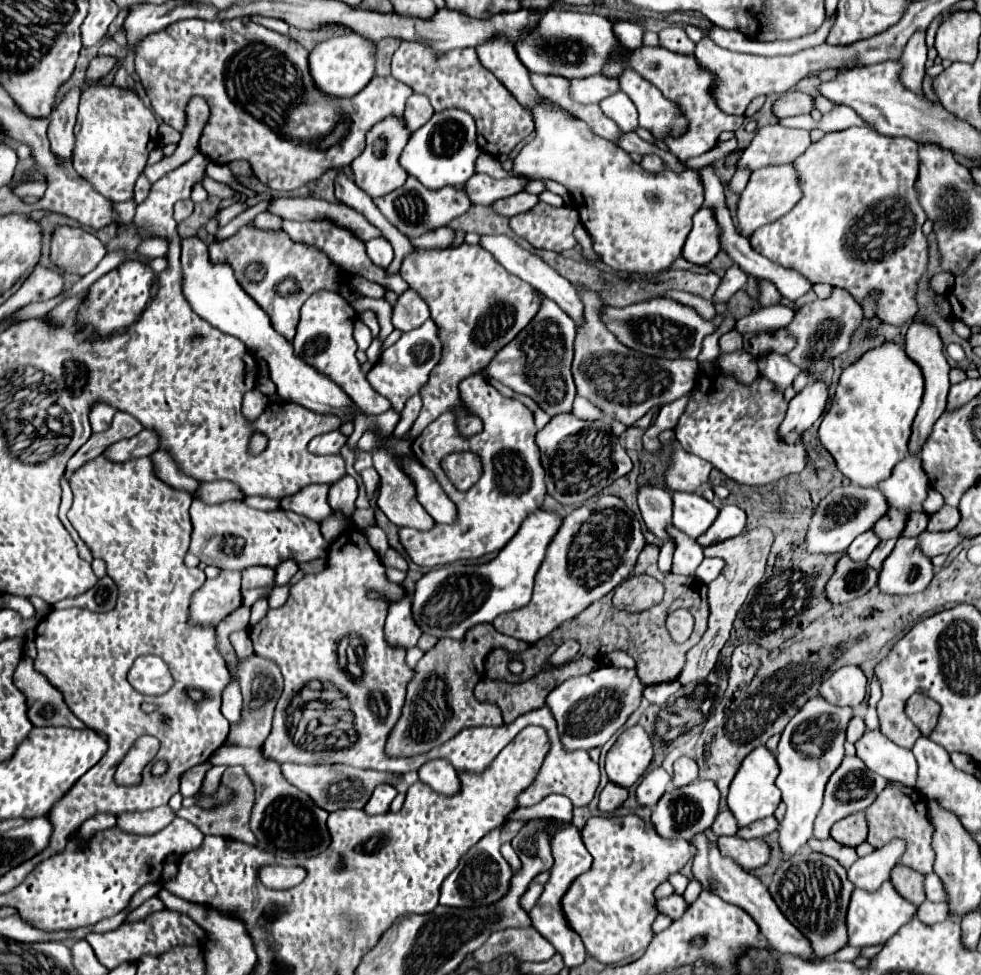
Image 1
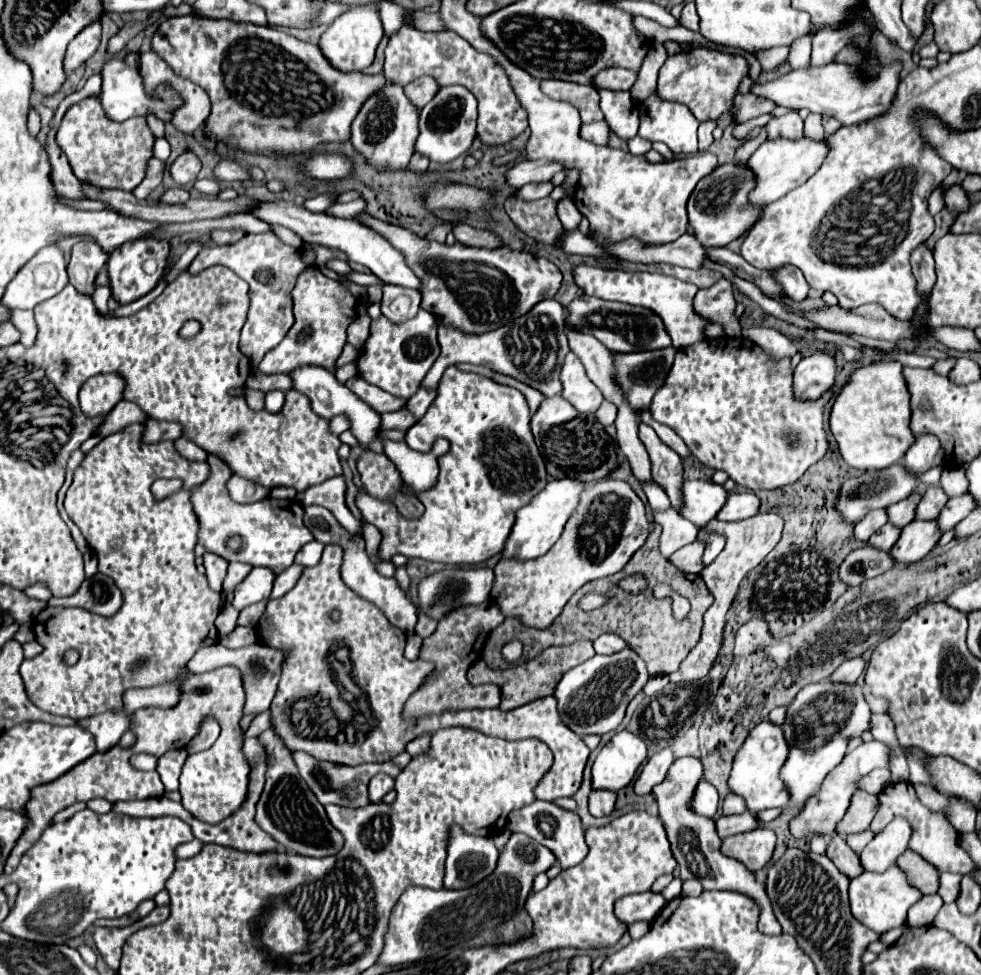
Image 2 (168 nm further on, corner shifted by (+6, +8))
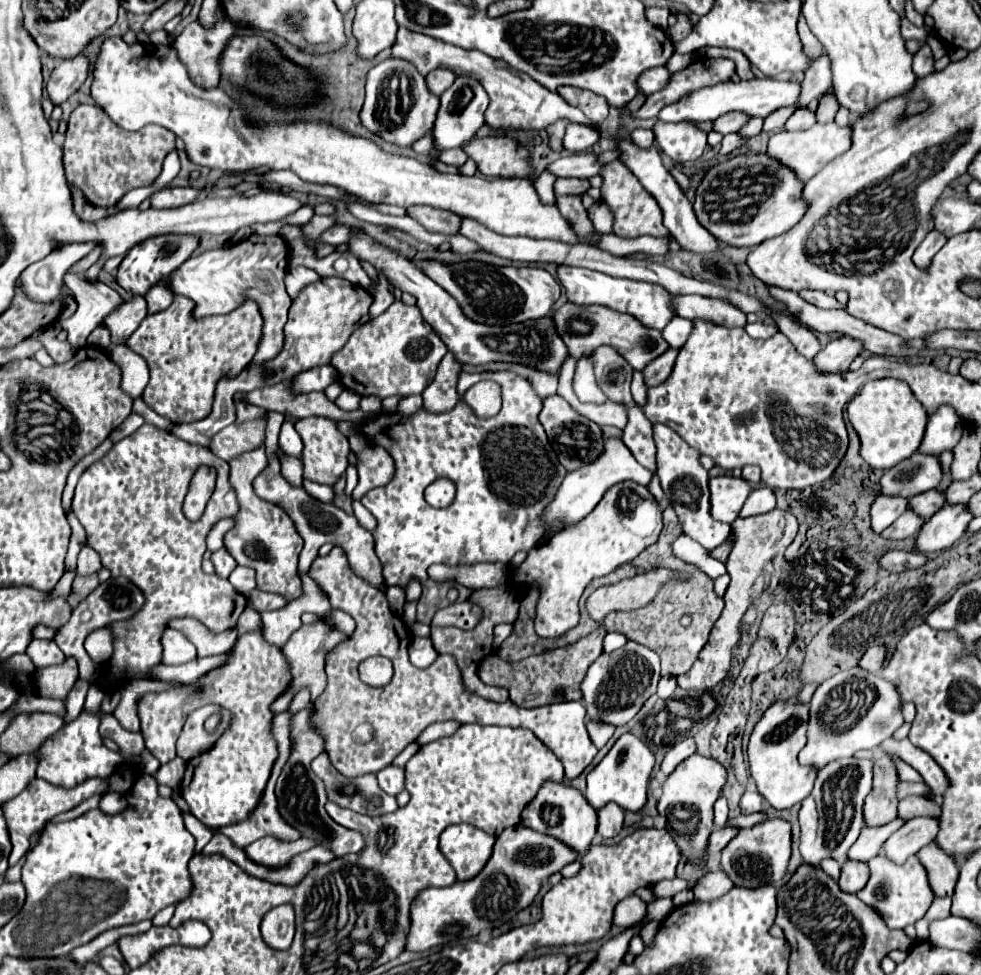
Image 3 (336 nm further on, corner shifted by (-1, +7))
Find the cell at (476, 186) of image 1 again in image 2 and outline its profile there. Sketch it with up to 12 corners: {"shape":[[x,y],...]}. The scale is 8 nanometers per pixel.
{"shape":[[548,159],[518,161],[508,171],[508,183],[520,189],[526,183],[550,181],[566,171]]}

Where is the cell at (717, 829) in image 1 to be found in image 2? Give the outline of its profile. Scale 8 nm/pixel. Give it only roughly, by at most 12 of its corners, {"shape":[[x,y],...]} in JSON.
{"shape":[[728,793],[724,799],[724,815],[744,813],[744,797]]}

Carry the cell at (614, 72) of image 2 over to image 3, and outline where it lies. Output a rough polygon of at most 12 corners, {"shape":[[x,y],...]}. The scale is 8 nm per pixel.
{"shape":[[665,66],[649,68],[639,76],[637,88],[653,94],[669,82]]}

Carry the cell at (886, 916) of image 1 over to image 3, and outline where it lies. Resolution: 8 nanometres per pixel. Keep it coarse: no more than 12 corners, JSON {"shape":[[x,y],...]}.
{"shape":[[875,856],[857,896],[889,928],[925,916],[935,894],[917,856]]}

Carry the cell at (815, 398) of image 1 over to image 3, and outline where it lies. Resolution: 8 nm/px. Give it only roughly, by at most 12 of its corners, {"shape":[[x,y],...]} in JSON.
{"shape":[[853,338],[829,342],[813,364],[823,374],[847,372],[863,344]]}

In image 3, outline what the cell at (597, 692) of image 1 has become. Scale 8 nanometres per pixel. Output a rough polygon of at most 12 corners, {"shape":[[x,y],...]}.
{"shape":[[635,642],[589,666],[585,718],[623,726],[655,694],[659,656]]}

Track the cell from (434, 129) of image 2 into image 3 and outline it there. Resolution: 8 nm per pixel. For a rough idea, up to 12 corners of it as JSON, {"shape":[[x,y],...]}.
{"shape":[[467,76],[441,96],[439,150],[461,148],[485,124],[487,92]]}

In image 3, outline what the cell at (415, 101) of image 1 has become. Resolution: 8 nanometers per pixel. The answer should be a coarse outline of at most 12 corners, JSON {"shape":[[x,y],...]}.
{"shape":[[437,68],[425,76],[433,96],[453,84],[455,76],[447,68]]}

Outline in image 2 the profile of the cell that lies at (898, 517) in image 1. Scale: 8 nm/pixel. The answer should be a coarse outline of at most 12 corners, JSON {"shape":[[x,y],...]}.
{"shape":[[920,493],[890,505],[888,519],[896,527],[914,521]]}

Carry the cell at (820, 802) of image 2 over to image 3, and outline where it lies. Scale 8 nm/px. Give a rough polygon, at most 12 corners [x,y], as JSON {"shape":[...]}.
{"shape":[[873,760],[817,772],[799,810],[807,864],[843,860],[863,828]]}

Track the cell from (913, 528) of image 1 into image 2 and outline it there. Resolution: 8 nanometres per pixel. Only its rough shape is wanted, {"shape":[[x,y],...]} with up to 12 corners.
{"shape":[[930,487],[918,503],[916,519],[936,519],[948,495]]}

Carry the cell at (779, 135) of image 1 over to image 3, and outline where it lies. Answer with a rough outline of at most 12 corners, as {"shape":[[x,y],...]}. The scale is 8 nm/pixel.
{"shape":[[799,108],[789,116],[785,130],[807,130],[815,114]]}

